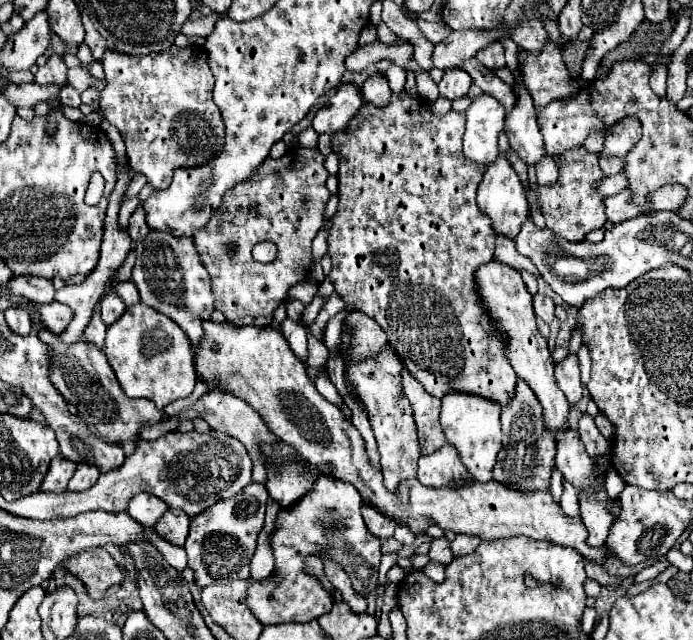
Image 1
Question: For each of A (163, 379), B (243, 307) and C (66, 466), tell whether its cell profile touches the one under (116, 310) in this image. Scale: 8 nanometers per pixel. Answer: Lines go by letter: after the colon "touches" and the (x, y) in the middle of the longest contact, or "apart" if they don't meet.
A: touches (117, 319)
B: apart
C: apart

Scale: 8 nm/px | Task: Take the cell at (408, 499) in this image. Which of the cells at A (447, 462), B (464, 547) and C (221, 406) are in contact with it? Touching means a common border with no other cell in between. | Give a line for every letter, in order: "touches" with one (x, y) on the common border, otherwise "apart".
A: touches (441, 486)
B: touches (470, 534)
C: touches (251, 408)

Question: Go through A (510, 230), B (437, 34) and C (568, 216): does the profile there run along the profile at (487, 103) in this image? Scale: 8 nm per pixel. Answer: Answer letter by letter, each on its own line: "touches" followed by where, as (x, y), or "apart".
A: touches (494, 160)
B: apart
C: apart

